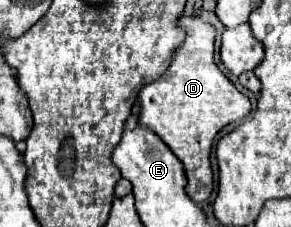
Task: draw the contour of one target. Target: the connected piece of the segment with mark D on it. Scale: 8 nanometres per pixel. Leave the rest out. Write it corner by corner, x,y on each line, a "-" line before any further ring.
180,18
178,26
186,30
186,40
174,50
170,68
142,88
138,122
152,128
180,158
188,178
188,196
200,204
212,194
212,142
224,126
250,114
250,100
236,90
214,62
214,26
198,18

